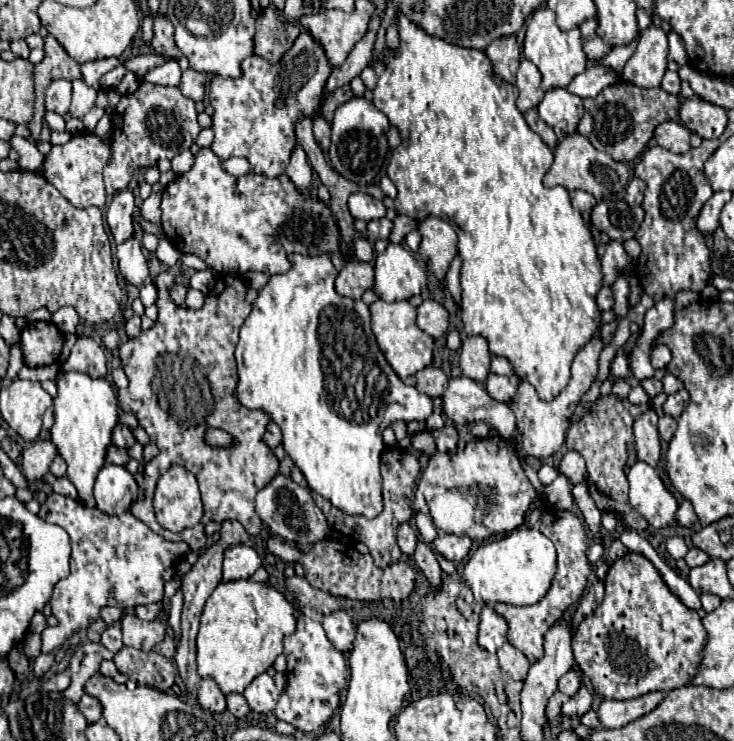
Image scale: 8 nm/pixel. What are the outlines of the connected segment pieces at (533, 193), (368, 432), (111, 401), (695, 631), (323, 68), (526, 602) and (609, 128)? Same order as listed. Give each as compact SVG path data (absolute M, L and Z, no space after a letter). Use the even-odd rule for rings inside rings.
M402 12L396 18L398 34L400 34L400 46L398 54L388 54L392 52L388 46L378 54L378 58L372 62L374 72L378 72L378 82L374 88L374 106L386 114L390 124L400 130L400 146L392 152L390 164L388 164L388 178L394 182L398 196L394 200L396 212L406 214L414 220L424 220L426 216L438 216L450 222L452 226L458 226L458 256L462 258L462 272L460 272L460 284L462 284L462 324L464 332L468 336L480 334L488 340L490 344L490 354L494 356L504 356L514 364L516 374L522 380L528 380L538 396L542 400L552 400L558 396L568 380L570 380L570 364L576 356L576 352L598 332L600 326L600 310L594 302L596 292L602 288L602 268L600 260L596 258L596 244L590 234L590 228L584 224L582 214L576 212L570 206L568 192L564 188L544 188L542 178L544 172L552 164L552 150L542 142L542 138L530 130L530 126L524 122L522 112L516 108L516 98L518 98L518 88L506 80L500 80L500 84L494 78L494 68L488 60L488 56L482 50L474 48L460 48L456 44L448 44L446 40L440 40L436 36L428 36L418 24L412 24Z
M292 254L292 268L286 274L270 276L268 284L258 292L252 312L240 328L240 340L236 344L236 362L238 362L238 400L252 410L264 410L280 426L284 434L284 448L294 464L302 470L308 486L320 496L328 498L336 508L346 514L364 514L374 518L382 512L382 488L380 488L380 456L382 456L382 432L394 420L404 422L424 422L432 410L434 402L430 396L420 394L414 386L406 386L390 368L382 350L378 348L376 338L364 338L364 326L368 318L368 306L362 300L350 300L340 296L334 290L334 280L338 270L332 266L330 256L300 256ZM338 308L346 308L346 314L340 316L340 336L338 336ZM350 310L362 318L350 318ZM342 400L350 402L352 418L340 416Z
M60 370L56 378L58 396L54 398L54 426L50 430L52 442L58 448L58 454L66 460L66 476L78 488L80 502L87 507L95 507L92 486L98 470L104 466L106 448L110 446L112 430L118 424L118 398L112 386L104 378L90 378L82 372Z
M628 552L618 558L608 568L604 586L606 592L602 604L580 622L572 636L574 660L582 674L590 678L594 690L604 698L630 700L654 690L674 690L686 686L700 664L702 648L706 642L706 630L698 612L684 606L682 600L670 592L660 572L642 554Z
M302 32L294 46L282 56L278 64L268 64L260 56L248 56L240 64L240 78L212 76L210 104L214 106L214 142L212 152L220 160L232 156L246 156L254 172L276 178L284 172L296 140L296 120L300 116L312 118L320 110L324 84L332 72L322 46Z
M528 526L514 528L500 540L490 540L480 544L464 566L464 582L472 588L474 598L486 604L506 602L514 606L530 606L540 602L556 572L556 548L540 532Z
M618 82L604 88L600 96L586 98L584 108L586 112L578 124L578 132L586 136L592 146L610 154L616 162L626 164L644 152L658 124L678 116L680 98L664 92L662 88L640 88L632 82Z

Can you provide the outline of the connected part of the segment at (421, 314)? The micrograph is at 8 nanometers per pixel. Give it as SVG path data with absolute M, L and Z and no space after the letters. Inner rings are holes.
M424 300L418 306L418 328L432 338L440 338L448 328L448 310L438 300Z

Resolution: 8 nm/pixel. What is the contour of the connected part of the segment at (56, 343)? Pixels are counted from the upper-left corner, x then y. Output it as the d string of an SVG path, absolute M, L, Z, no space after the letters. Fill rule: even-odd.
M32 322L20 332L24 364L30 368L56 364L60 360L62 344L64 336L52 322Z

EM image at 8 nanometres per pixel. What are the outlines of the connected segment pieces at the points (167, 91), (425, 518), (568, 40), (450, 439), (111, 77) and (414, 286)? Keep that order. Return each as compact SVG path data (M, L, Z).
M140 84L140 88L134 94L124 96L114 112L114 132L112 132L112 160L114 164L106 164L104 168L104 184L108 196L112 196L118 190L124 190L130 182L130 176L138 168L148 168L154 166L160 158L174 158L182 150L188 150L196 136L200 132L200 124L196 120L196 110L194 102L188 100L180 88L170 88L170 86L156 86L156 84Z
M418 512L418 514L416 514L416 526L418 526L420 538L422 538L424 542L432 542L432 540L438 536L438 530L436 530L436 526L434 526L434 522L432 522L432 518L430 518L428 514Z
M538 8L526 26L524 56L534 62L542 74L542 90L552 90L556 86L566 88L574 76L586 70L586 54L580 42L580 30L572 28L568 32L560 30L556 24L556 14L550 8Z
M444 426L442 430L436 430L433 434L440 452L454 452L456 450L458 434L456 434L454 426Z
M118 64L114 70L110 70L108 74L104 74L104 76L100 78L100 86L102 86L102 88L104 88L104 86L106 86L106 88L116 88L126 72L128 72L128 68L126 68L124 64Z
M388 244L388 248L374 260L376 284L374 292L386 300L408 300L420 294L422 284L426 284L426 270L420 266L416 256L408 252L404 244Z

